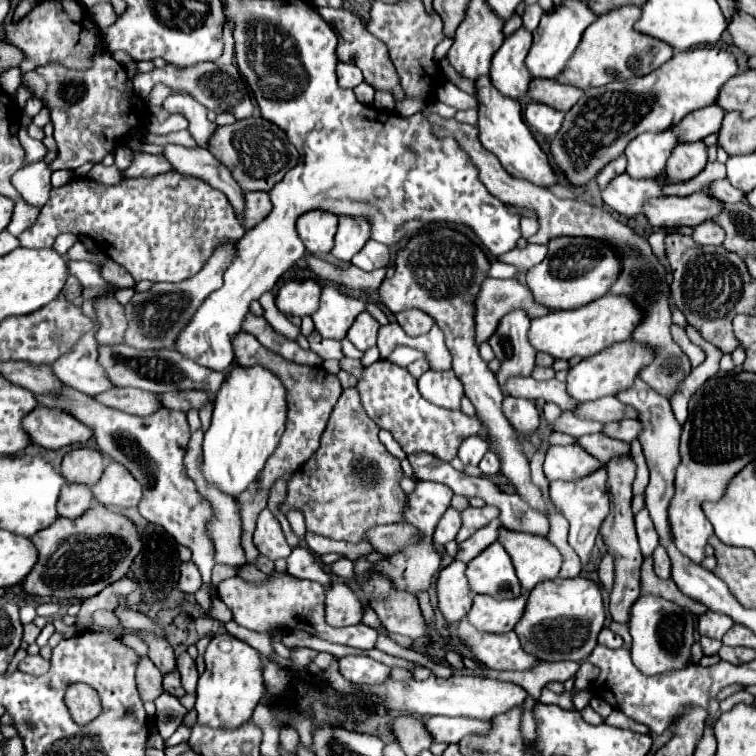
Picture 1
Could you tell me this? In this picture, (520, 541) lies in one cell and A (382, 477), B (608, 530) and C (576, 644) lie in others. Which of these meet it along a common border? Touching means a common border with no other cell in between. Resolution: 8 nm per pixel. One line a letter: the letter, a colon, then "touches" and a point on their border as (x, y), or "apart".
A: apart
B: apart
C: touches (539, 582)

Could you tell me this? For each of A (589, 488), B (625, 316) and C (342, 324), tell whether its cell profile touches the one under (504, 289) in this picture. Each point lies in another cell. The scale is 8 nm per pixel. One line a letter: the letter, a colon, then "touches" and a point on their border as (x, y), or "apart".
A: apart
B: touches (542, 315)
C: apart

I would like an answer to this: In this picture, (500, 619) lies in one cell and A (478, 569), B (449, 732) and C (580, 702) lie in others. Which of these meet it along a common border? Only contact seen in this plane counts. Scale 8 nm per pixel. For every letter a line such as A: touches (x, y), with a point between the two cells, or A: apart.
A: touches (497, 599)
B: apart
C: apart

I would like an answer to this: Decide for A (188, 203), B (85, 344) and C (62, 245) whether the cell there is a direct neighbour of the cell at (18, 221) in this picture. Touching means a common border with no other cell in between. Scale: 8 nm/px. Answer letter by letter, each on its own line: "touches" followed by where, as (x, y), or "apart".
A: touches (31, 224)
B: apart
C: apart

